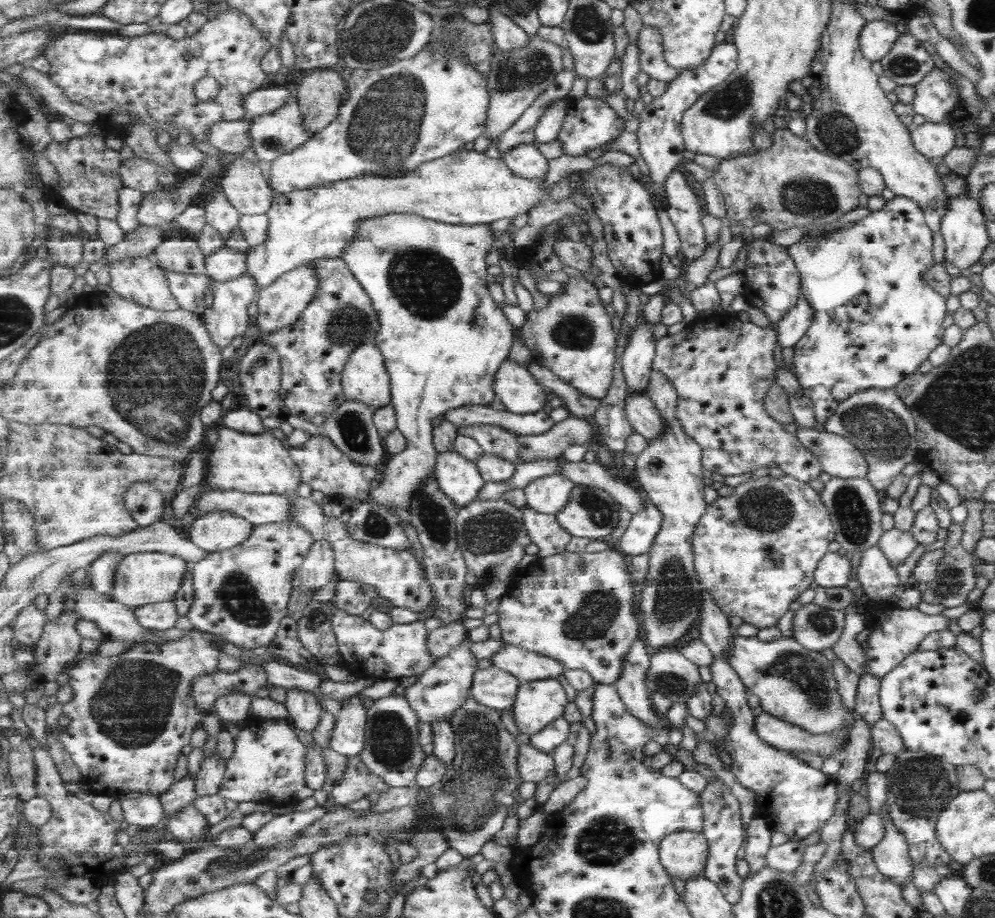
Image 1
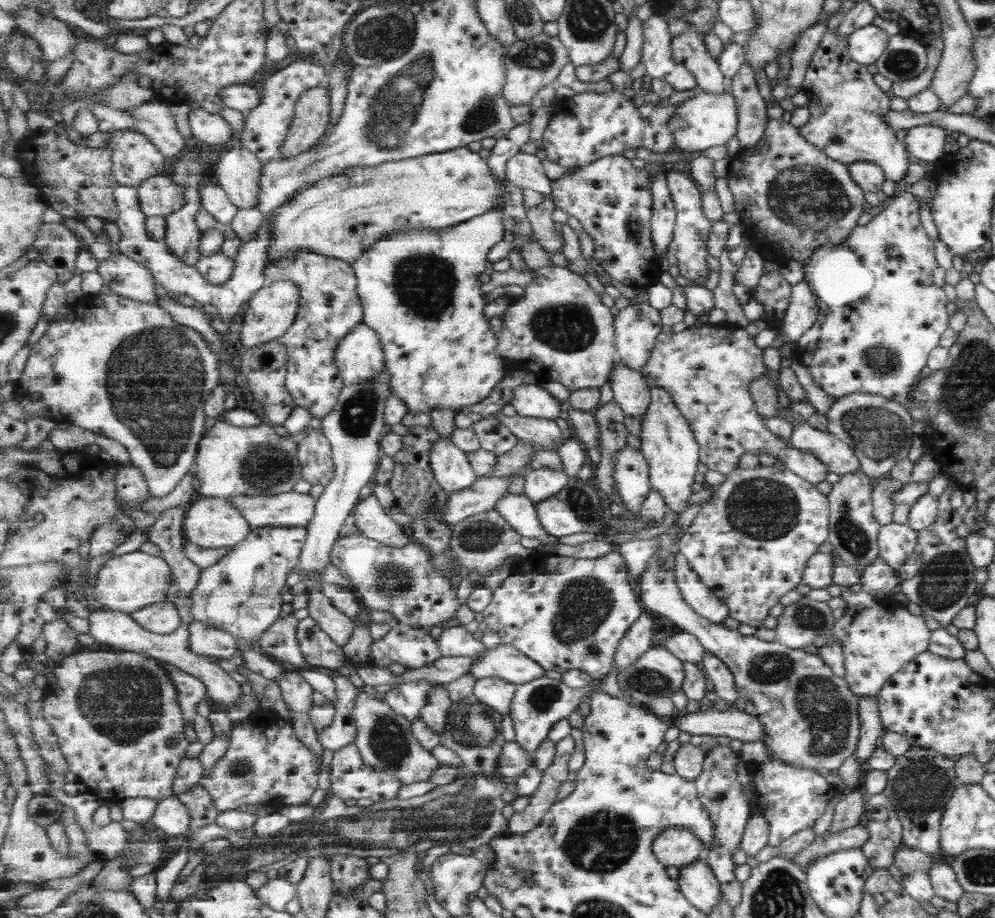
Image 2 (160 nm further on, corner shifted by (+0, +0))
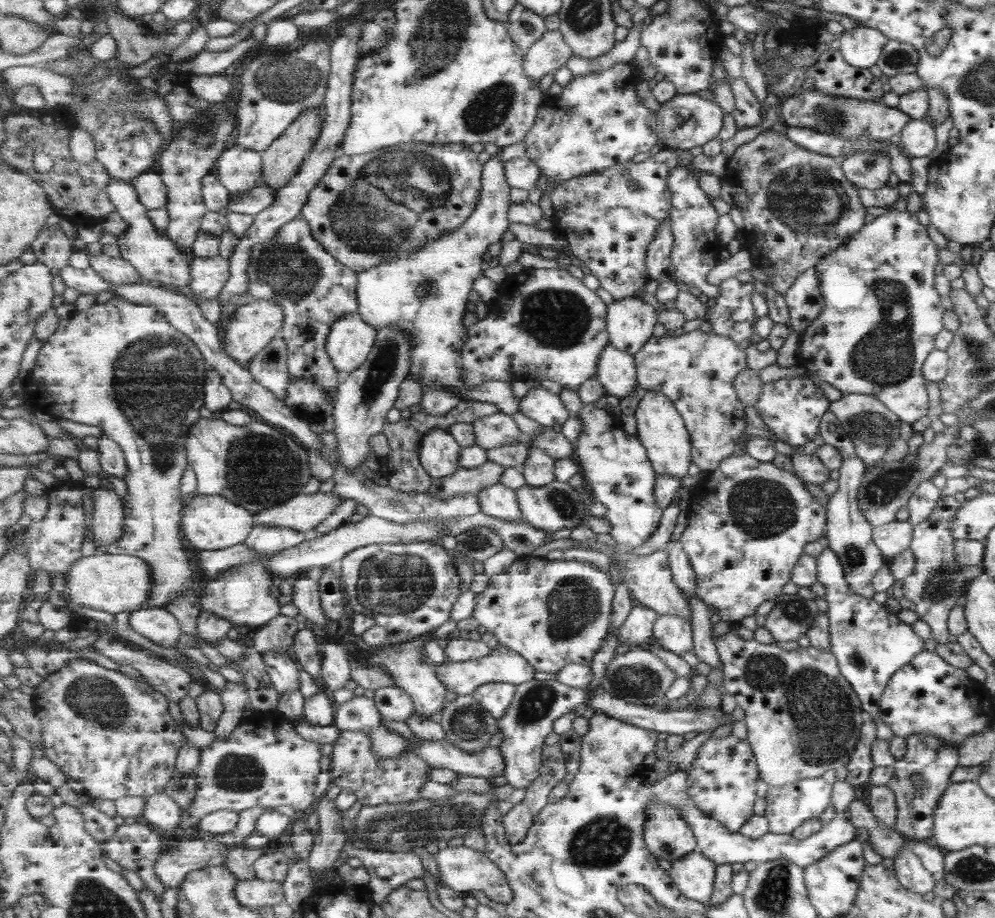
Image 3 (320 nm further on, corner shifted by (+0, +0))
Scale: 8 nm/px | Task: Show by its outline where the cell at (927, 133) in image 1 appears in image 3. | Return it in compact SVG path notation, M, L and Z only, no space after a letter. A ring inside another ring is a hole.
M911 119L898 135L901 148L908 157L928 156L935 148L933 125L925 120Z

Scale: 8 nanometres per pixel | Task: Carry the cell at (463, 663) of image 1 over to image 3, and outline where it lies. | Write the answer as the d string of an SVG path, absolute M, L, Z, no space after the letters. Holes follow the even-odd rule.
M397 686L379 689L373 699L386 720L406 722L416 714L413 699Z

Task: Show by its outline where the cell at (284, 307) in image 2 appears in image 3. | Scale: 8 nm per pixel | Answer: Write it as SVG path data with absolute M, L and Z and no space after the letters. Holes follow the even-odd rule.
M274 297L269 300L257 298L252 303L247 304L239 303L233 318L225 326L225 333L222 335L224 349L239 364L248 367L250 362L266 346L269 346L275 337L281 335L285 317L283 307L274 300Z

